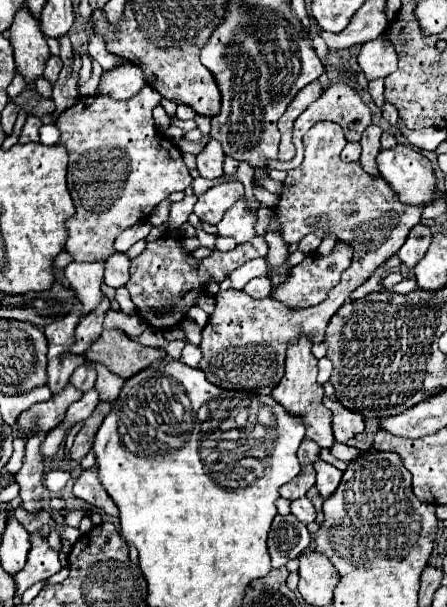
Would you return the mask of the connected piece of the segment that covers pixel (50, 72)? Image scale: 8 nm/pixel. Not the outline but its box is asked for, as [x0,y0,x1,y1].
[43,55,63,81]

